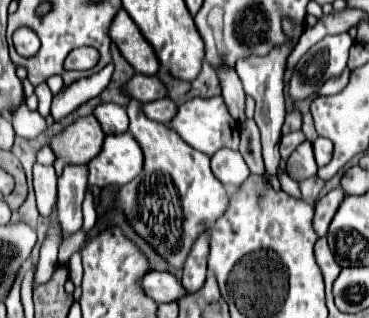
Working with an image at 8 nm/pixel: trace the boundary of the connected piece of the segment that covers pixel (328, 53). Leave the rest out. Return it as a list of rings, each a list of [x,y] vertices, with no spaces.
[[[345,32],[323,38],[321,42],[311,46],[291,74],[289,96],[295,102],[319,96],[317,90],[323,86],[323,82],[337,78],[345,70],[351,44],[353,40]]]

